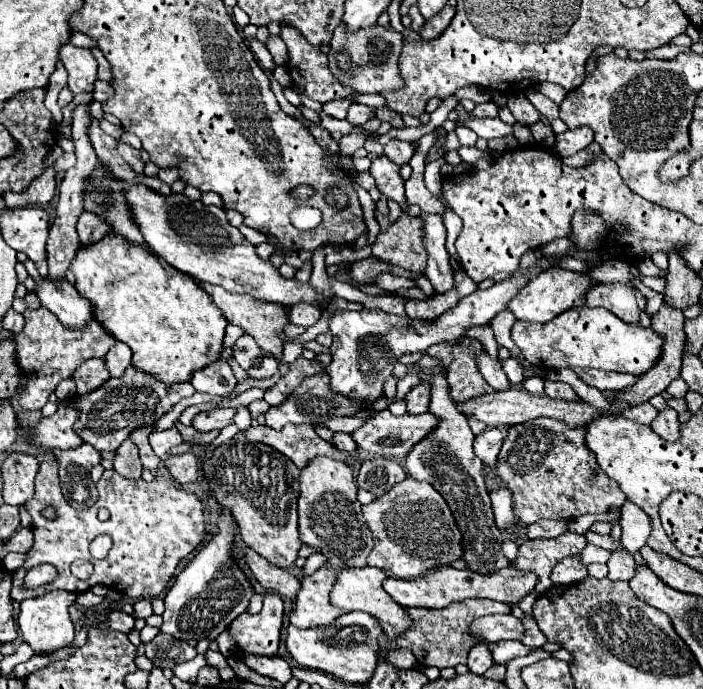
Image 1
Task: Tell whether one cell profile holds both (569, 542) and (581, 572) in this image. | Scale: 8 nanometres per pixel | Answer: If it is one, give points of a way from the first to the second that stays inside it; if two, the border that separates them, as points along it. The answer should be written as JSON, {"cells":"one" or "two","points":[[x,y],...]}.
{"cells":"two","points":[[554,585],[550,577],[553,568],[561,560],[564,560],[565,558],[580,555]]}

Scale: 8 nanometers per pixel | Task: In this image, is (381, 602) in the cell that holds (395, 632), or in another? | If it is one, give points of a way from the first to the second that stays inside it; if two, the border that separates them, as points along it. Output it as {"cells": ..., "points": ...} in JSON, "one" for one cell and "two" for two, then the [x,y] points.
{"cells":"one","points":[[398,629]]}

